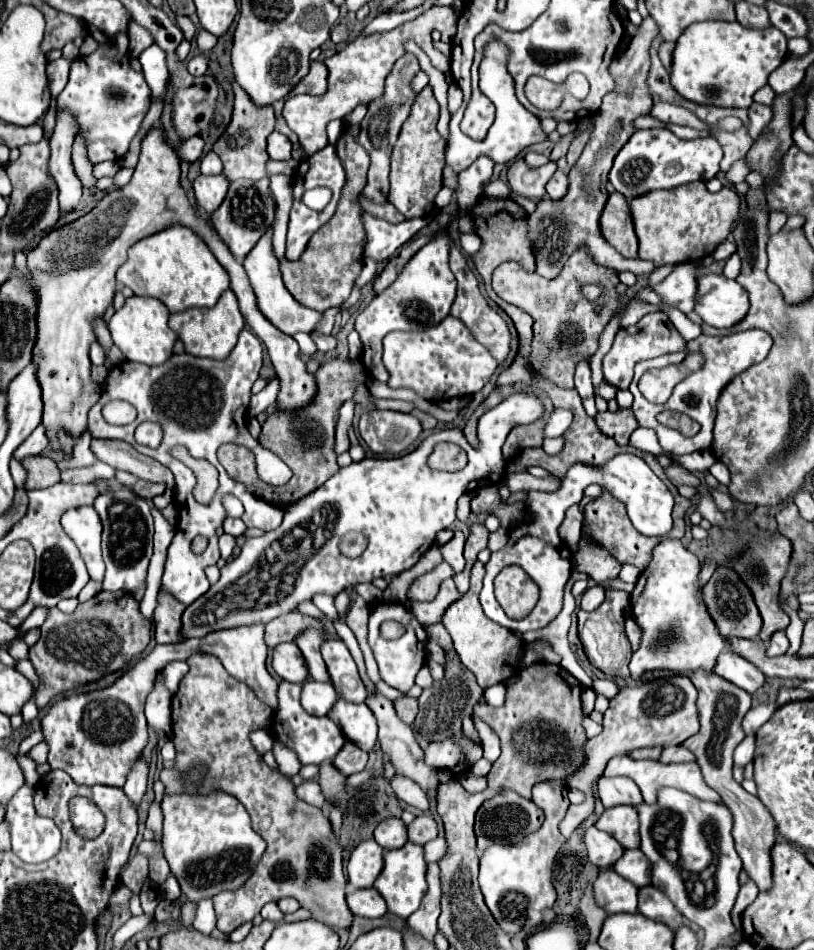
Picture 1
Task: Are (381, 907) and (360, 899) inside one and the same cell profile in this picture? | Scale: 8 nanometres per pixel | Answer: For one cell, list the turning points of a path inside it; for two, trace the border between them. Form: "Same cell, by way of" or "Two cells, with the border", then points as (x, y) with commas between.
Same cell, by way of (371, 903)

